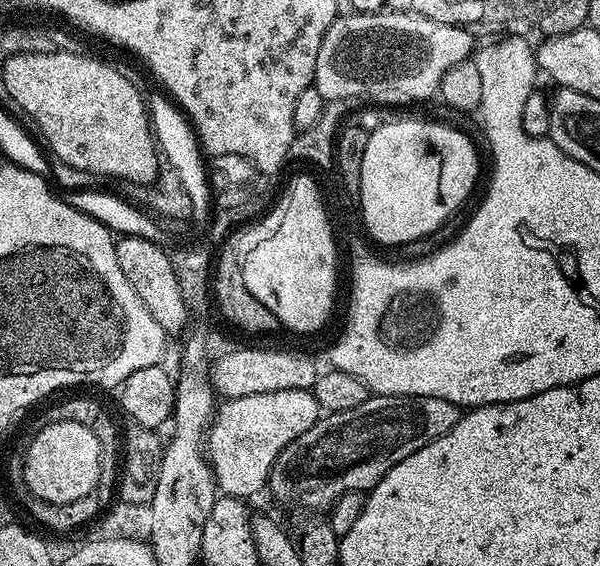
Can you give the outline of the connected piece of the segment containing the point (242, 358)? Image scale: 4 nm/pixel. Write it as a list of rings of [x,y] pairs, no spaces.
[[[234,349],[215,363],[214,373],[212,365],[212,384],[215,394],[222,399],[293,389],[313,390],[319,372],[312,358],[290,349]]]

